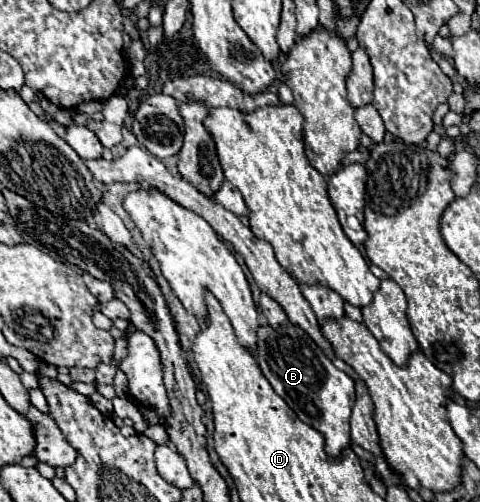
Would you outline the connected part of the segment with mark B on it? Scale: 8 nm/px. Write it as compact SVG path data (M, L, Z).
M289 321L285 327L261 325L257 329L255 357L275 393L285 399L301 421L323 433L327 455L337 457L343 447L351 443L349 417L355 399L355 381L345 371L337 369L321 347L301 331L301 327Z

